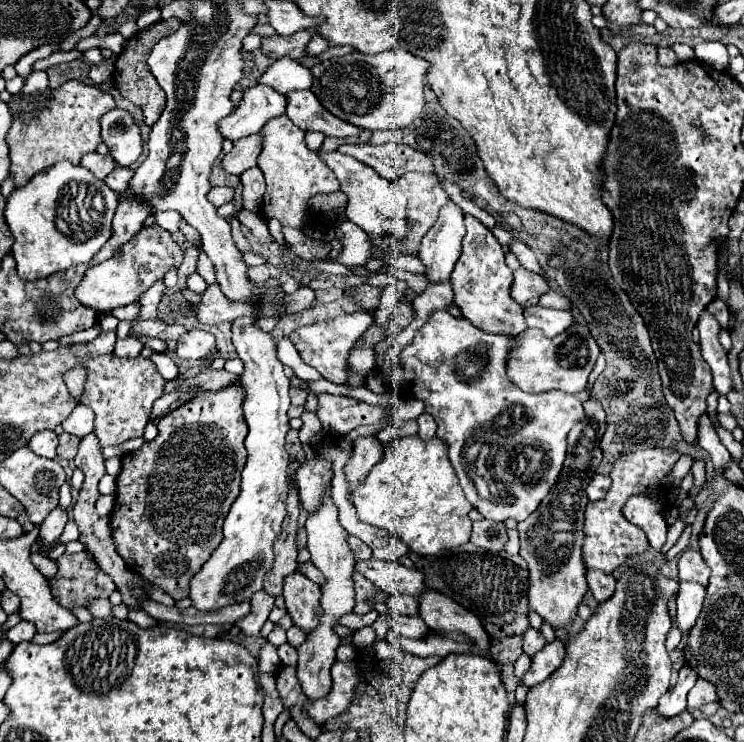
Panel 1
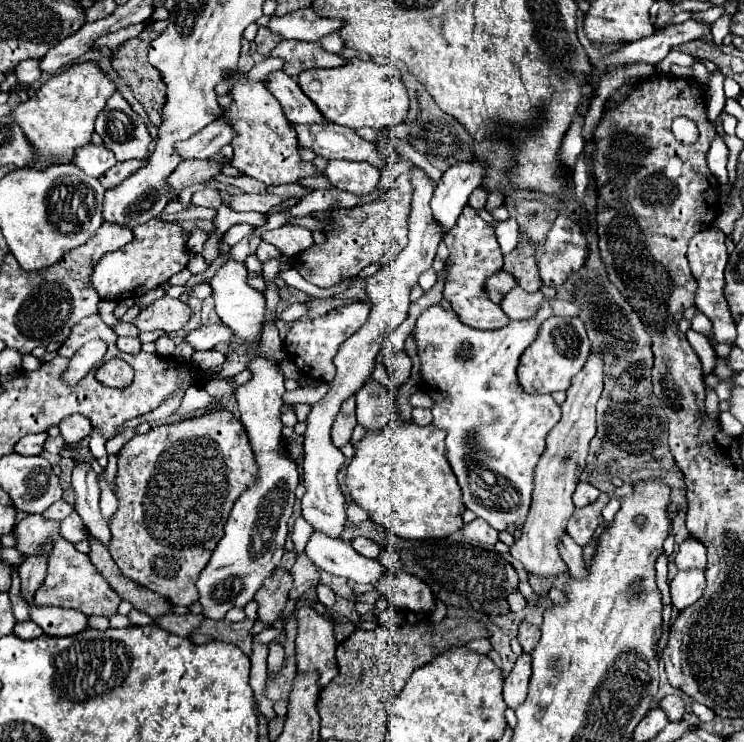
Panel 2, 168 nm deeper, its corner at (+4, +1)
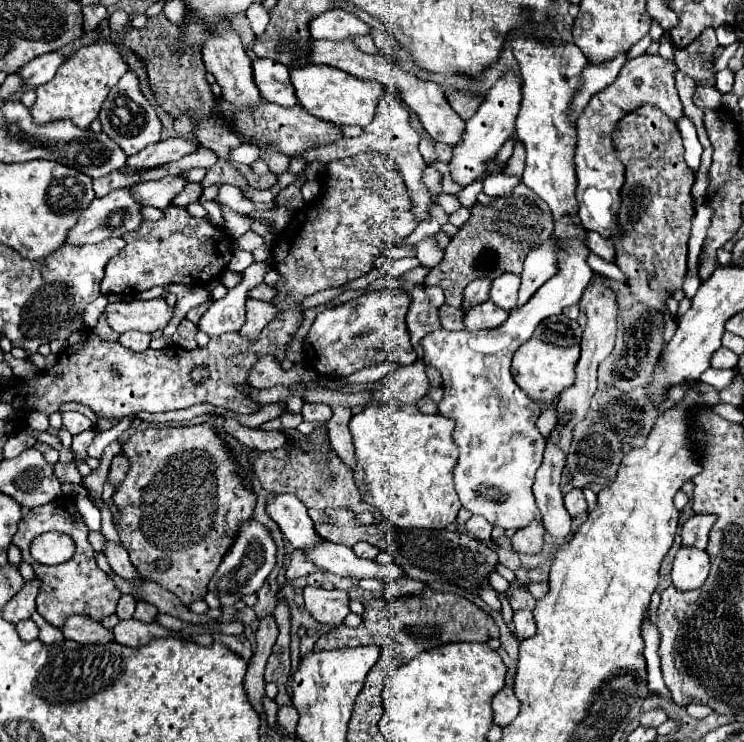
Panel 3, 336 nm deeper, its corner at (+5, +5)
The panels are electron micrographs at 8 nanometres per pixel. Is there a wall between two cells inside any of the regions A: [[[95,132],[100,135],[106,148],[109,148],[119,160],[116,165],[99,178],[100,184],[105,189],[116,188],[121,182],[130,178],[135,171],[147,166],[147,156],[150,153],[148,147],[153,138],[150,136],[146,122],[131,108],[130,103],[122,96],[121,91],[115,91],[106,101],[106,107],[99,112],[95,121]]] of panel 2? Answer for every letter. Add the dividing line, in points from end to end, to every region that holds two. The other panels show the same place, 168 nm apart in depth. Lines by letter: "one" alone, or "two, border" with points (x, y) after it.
A: two, border (146, 159), (133, 158), (119, 161)

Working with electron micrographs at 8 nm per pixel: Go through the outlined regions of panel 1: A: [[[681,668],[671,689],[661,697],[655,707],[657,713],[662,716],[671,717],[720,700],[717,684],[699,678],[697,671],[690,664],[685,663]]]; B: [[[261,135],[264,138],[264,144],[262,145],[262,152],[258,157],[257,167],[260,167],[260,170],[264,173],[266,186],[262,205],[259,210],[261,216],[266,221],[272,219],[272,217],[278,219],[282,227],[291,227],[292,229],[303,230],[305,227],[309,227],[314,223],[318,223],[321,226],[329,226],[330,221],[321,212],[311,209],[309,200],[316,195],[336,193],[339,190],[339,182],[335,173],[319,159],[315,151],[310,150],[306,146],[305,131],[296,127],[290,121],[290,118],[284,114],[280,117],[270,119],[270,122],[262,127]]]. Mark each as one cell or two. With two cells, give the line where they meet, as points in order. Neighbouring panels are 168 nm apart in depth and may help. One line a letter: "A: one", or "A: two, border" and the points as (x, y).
A: two, border (699, 678), (687, 692), (687, 709)
B: one

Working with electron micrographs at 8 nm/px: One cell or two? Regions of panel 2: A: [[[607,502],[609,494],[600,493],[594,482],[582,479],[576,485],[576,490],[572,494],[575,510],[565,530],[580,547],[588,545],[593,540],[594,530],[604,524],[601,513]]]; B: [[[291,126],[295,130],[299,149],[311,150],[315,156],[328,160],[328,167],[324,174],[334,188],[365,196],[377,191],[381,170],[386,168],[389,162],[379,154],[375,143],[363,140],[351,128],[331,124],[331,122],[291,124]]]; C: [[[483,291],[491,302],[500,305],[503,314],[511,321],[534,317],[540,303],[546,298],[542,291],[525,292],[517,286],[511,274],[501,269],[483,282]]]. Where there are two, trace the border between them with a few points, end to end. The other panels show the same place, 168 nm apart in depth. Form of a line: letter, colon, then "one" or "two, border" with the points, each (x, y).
A: two, border (601, 493), (596, 501), (575, 508)
B: two, border (328, 161), (334, 159), (365, 160), (380, 170)
C: two, border (516, 285), (501, 298), (499, 303)

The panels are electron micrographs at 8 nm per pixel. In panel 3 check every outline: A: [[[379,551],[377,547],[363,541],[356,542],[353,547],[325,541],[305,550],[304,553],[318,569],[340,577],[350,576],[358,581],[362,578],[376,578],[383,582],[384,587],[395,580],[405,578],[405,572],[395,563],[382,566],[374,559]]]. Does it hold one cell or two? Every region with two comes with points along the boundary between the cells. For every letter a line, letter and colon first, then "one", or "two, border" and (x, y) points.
A: two, border (352, 547), (352, 551), (359, 557), (373, 559)

